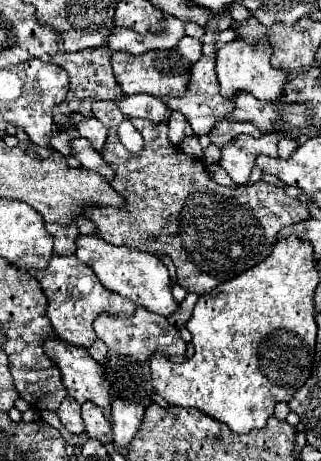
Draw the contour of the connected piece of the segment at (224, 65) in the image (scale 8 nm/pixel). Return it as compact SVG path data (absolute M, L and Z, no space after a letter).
M235 40L217 50L217 80L221 84L221 96L227 100L235 98L235 92L249 92L259 100L279 100L285 92L289 74L275 70L269 62L271 46L267 42L249 44L245 40Z

